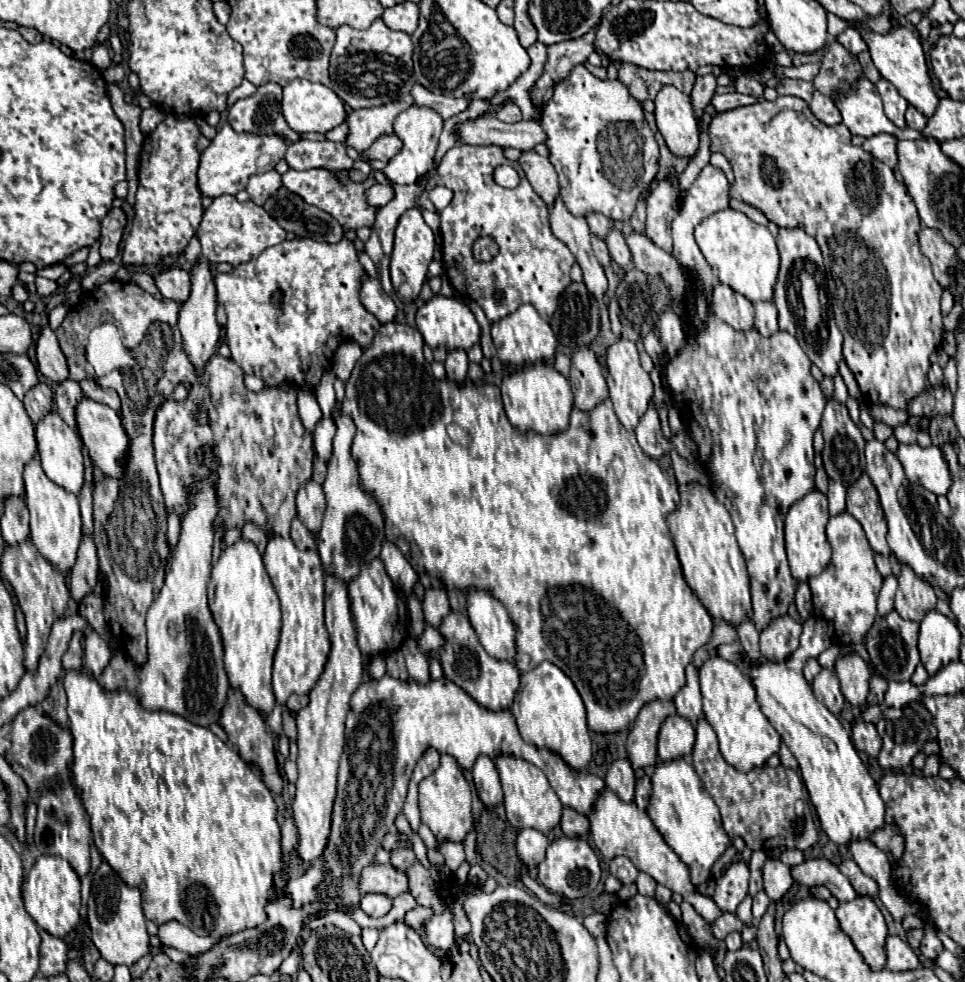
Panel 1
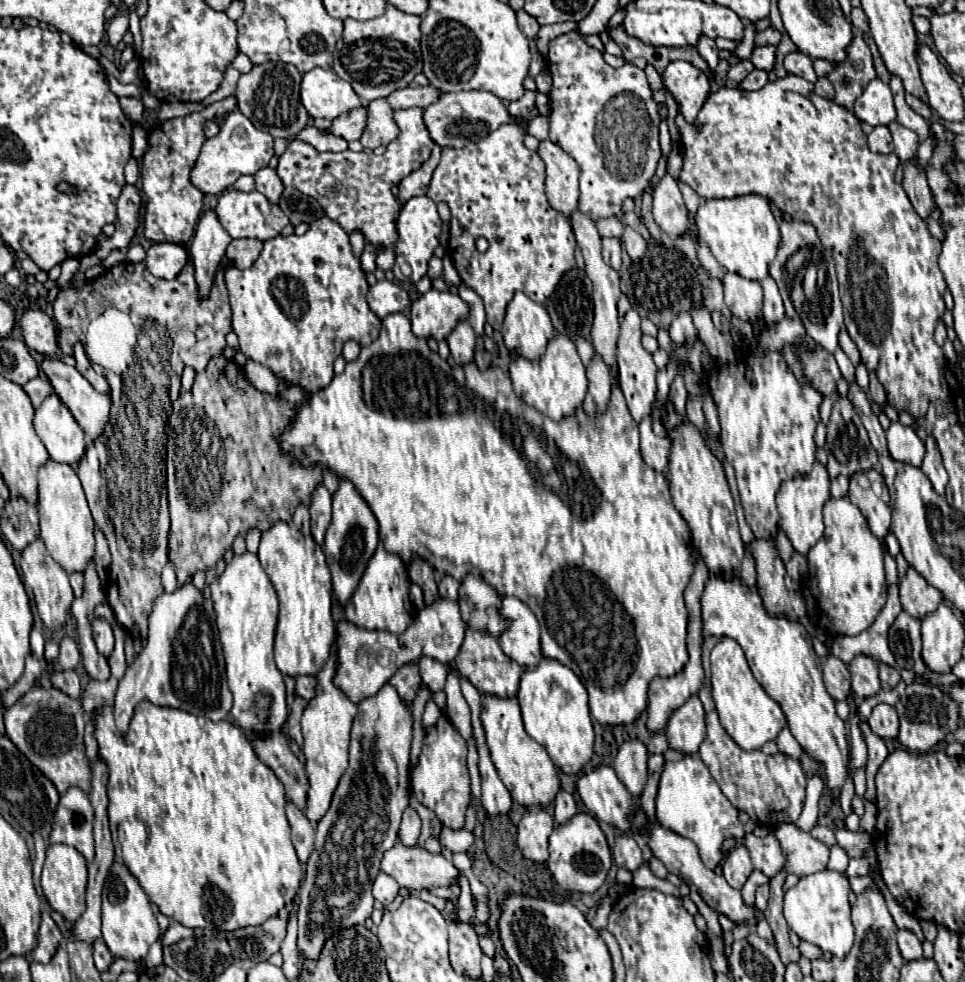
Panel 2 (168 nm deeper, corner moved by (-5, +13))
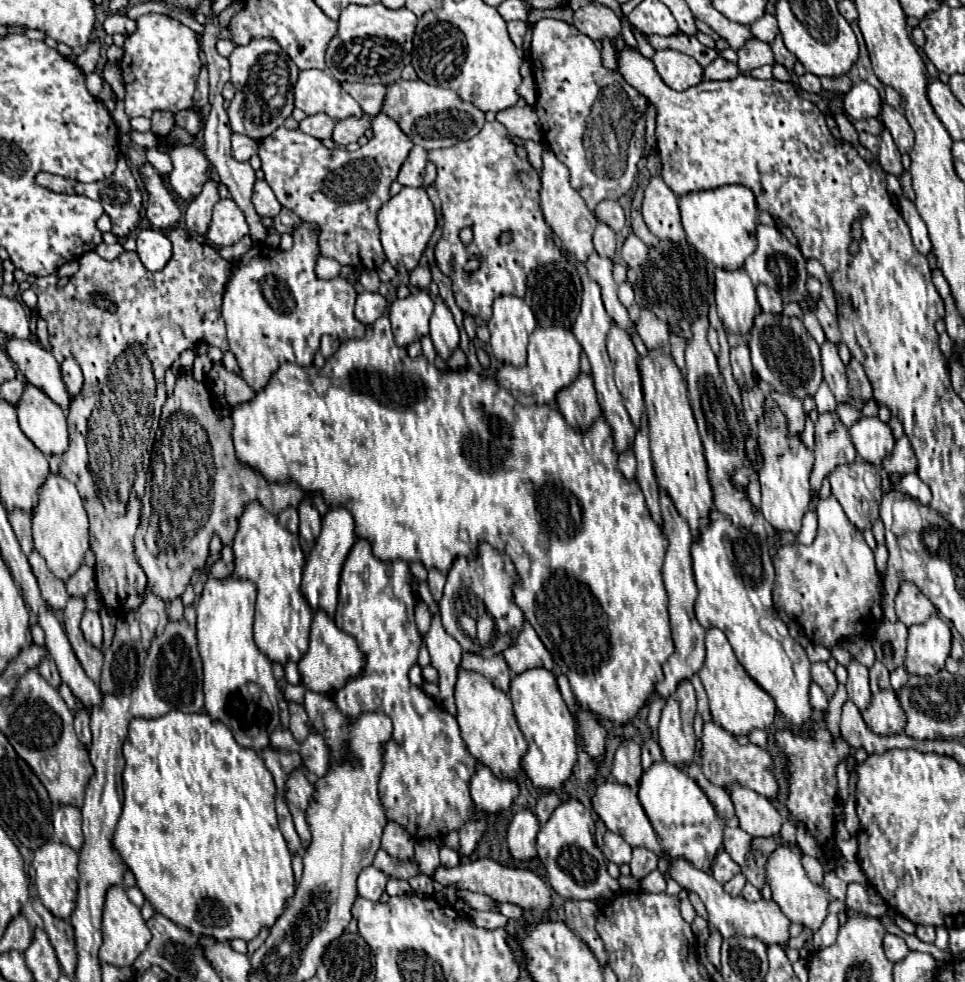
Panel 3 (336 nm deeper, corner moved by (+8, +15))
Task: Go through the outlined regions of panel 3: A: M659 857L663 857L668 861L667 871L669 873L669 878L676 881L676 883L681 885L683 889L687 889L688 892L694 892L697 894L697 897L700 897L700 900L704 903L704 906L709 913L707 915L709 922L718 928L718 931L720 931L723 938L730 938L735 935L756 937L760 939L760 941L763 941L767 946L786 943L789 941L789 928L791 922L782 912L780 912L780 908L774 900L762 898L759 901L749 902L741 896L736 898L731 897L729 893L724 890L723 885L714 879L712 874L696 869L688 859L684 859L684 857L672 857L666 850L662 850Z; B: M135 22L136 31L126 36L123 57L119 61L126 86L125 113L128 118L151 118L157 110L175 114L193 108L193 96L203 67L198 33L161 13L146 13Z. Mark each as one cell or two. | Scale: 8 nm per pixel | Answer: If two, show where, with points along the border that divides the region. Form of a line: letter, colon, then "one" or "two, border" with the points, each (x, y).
A: one
B: one

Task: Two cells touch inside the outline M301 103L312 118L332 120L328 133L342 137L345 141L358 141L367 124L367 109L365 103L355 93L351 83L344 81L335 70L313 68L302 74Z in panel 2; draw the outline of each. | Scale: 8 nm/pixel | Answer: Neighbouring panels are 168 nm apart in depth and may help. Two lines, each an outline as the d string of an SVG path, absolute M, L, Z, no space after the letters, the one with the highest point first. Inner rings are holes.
M313 68L312 71L302 74L301 103L312 118L333 120L352 109L365 106L359 95L355 93L351 83L344 81L335 73L335 70Z
M366 106L352 109L333 119L327 131L333 133L336 137L342 137L347 142L358 141L365 130L367 115Z

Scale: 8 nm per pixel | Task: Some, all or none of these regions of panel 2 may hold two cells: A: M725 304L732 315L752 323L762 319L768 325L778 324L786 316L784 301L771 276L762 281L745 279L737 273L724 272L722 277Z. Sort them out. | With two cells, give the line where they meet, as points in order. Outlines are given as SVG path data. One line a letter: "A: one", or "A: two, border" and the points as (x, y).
A: two, border (760, 281), (759, 283), (763, 291), (761, 318)

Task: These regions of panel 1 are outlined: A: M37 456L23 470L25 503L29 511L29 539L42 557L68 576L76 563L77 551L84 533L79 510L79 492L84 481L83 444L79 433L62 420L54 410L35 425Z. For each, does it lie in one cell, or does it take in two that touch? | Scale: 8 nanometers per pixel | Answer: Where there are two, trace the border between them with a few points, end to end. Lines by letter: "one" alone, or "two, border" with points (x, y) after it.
A: two, border (37, 456), (45, 474), (54, 483), (76, 495)

